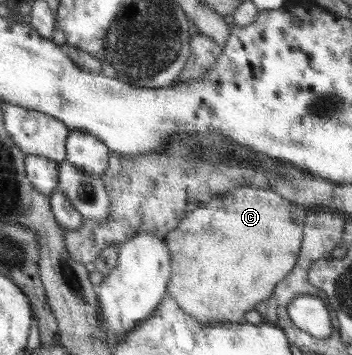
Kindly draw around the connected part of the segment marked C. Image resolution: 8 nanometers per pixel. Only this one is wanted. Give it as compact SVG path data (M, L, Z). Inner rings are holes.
M243 186L184 212L179 225L164 237L171 257L171 276L167 293L199 325L241 323L248 311L266 301L298 260L303 239L303 219L307 207L259 186Z

